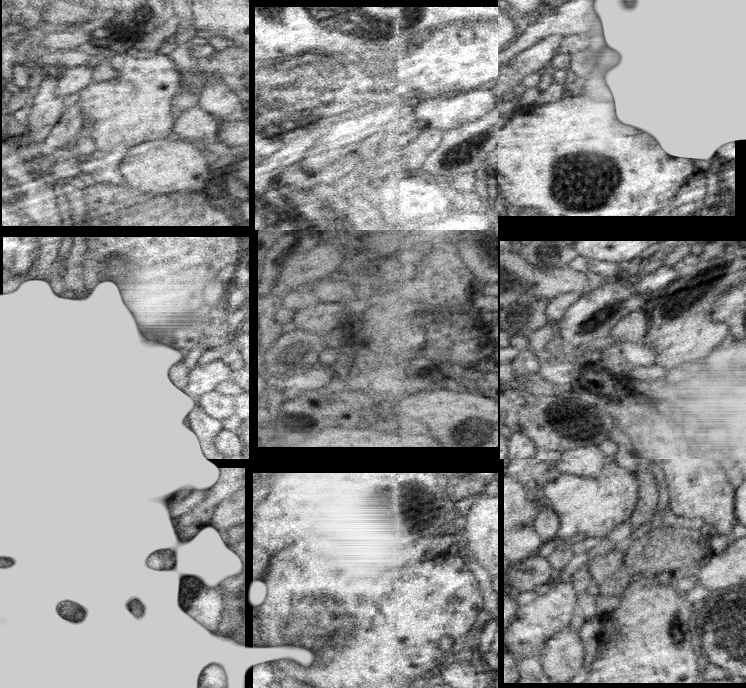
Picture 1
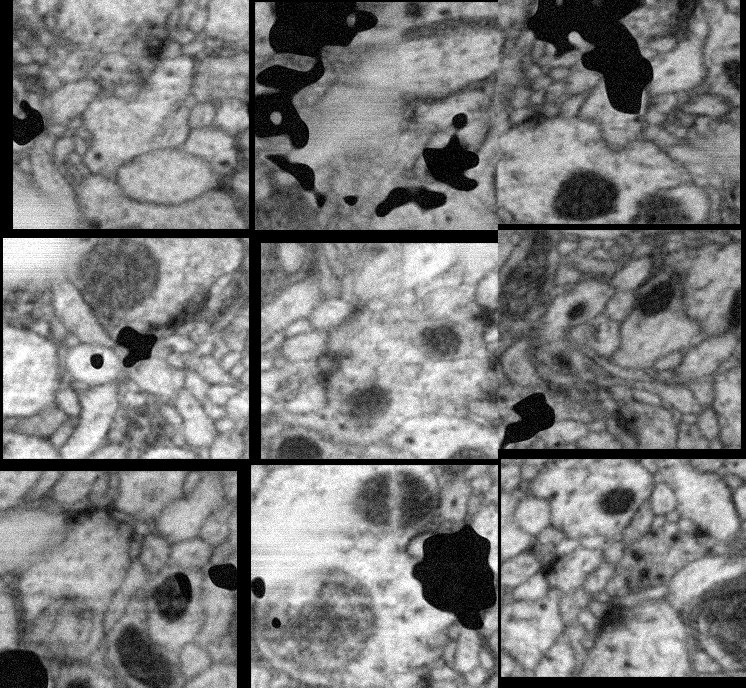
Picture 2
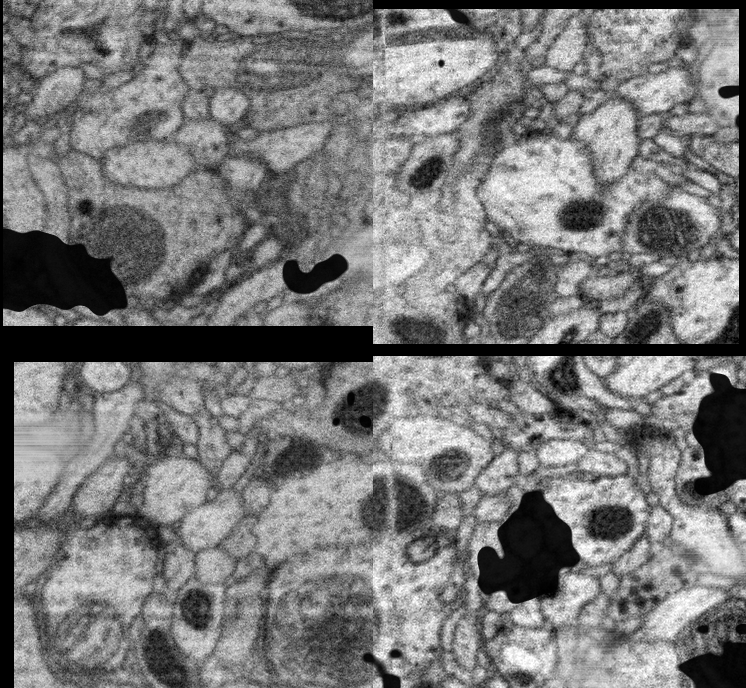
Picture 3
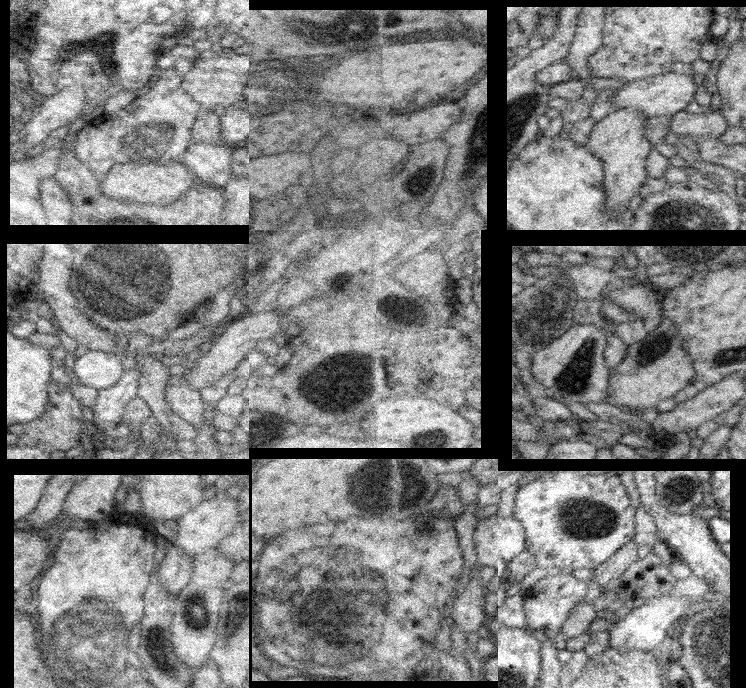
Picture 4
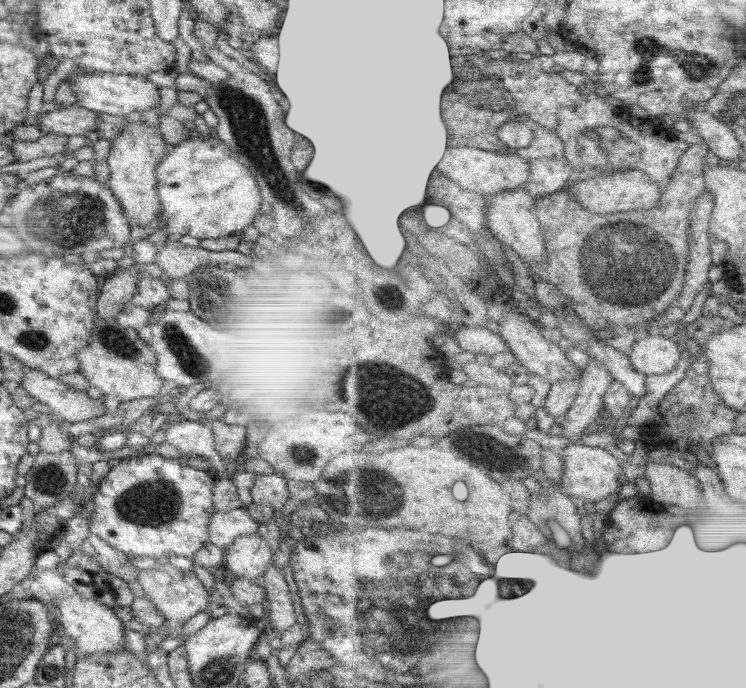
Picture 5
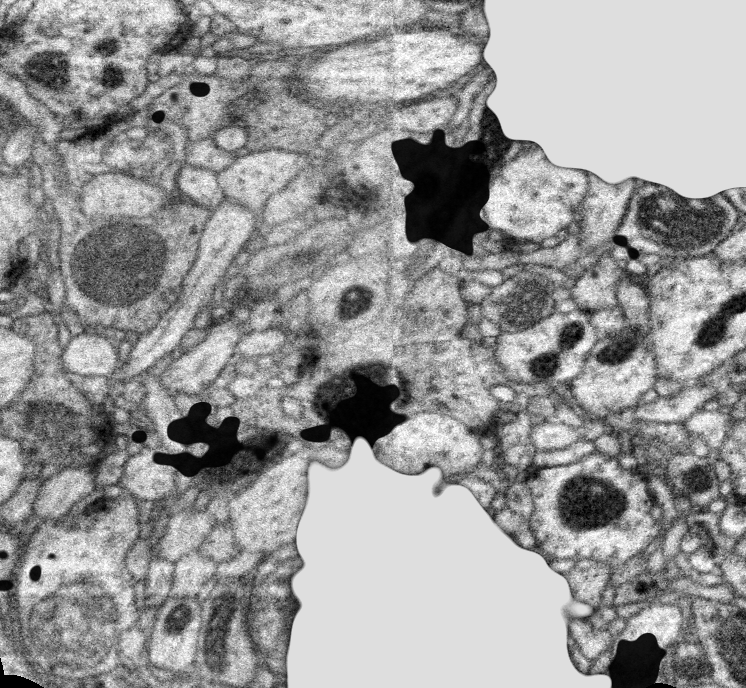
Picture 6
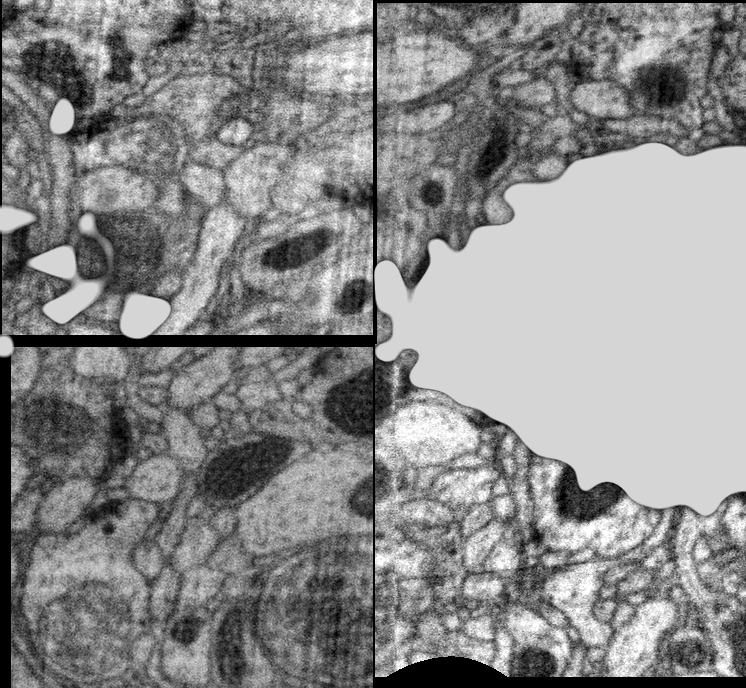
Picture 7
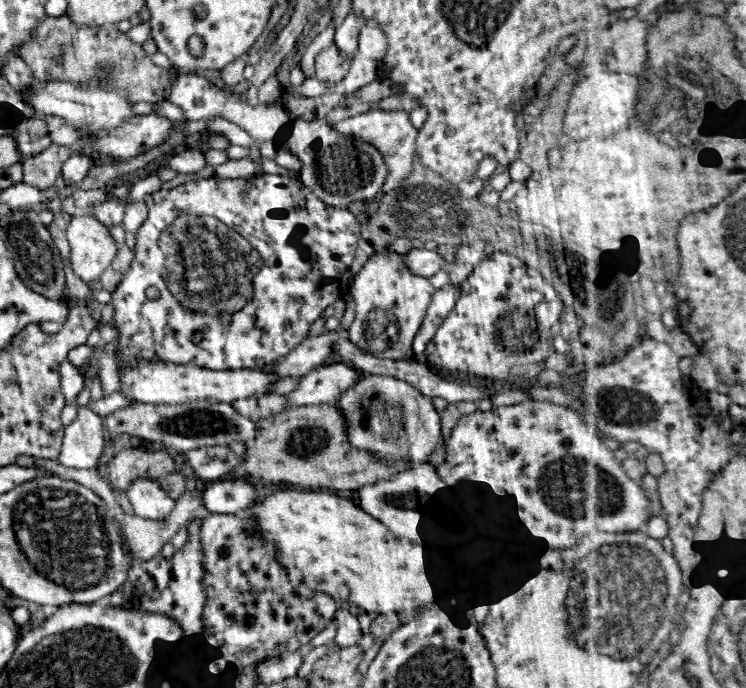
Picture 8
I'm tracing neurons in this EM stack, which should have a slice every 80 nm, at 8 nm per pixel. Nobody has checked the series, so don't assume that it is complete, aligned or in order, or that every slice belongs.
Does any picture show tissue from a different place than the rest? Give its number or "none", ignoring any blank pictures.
8

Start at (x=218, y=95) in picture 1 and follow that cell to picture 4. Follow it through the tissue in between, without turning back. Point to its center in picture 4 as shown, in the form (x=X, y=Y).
(x=236, y=124)

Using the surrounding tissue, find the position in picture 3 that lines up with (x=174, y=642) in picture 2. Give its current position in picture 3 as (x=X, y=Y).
(x=201, y=648)

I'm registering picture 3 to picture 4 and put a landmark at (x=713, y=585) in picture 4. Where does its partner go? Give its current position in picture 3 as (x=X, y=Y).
(x=728, y=584)

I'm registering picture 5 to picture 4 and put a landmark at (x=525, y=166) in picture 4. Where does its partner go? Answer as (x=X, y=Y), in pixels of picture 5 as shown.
(x=229, y=159)

